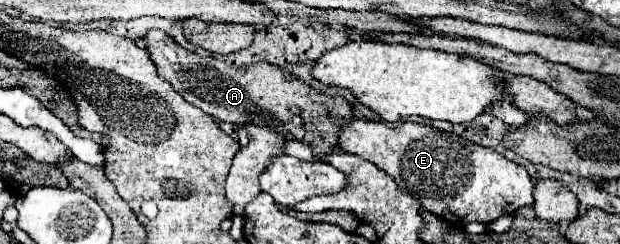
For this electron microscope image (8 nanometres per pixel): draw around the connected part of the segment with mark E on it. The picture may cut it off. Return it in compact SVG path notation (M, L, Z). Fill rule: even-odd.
M352 116L350 120L346 120L346 124L342 124L342 132L338 132L338 148L376 164L380 170L392 176L400 188L410 188L410 194L420 200L420 206L426 212L446 222L452 222L454 226L466 226L468 222L490 224L502 214L514 214L514 210L532 204L534 182L528 176L526 168L520 168L520 164L508 160L504 154L494 152L494 148L482 148L478 144L470 144L460 136L442 132L434 126L402 122L388 128L384 122L362 120L358 116Z

